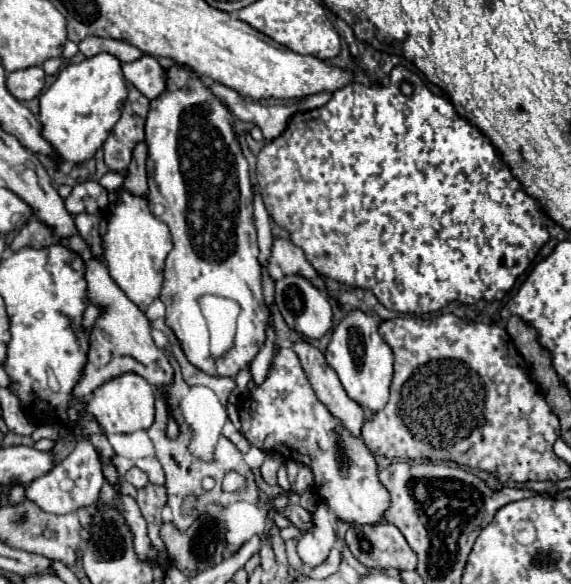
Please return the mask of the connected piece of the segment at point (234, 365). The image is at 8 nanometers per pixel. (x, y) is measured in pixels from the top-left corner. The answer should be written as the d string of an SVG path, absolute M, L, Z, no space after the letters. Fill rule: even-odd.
M176 64L166 70L166 90L150 102L144 142L148 146L148 206L150 212L170 228L172 236L172 250L164 260L164 282L160 290L160 300L166 306L166 324L182 342L182 350L194 366L216 376L236 376L242 368L250 366L264 344L270 314L262 298L248 162L232 130L232 114L200 76L190 68ZM204 294L230 298L240 306L234 346L218 358L210 354L208 326L198 304L198 298Z

